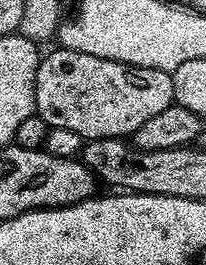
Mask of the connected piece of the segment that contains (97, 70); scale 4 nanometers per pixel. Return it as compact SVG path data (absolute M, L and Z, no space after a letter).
M60 46L58 50L59 51L51 51L48 55L46 52L46 54L40 58L39 68L35 74L35 114L41 116L41 118L47 122L48 127L69 129L72 133L80 135L85 141L88 139L121 139L134 136L135 131L141 129L141 125L145 125L145 121L149 121L149 117L153 117L157 113L162 113L164 109L169 109L171 104L175 102L175 80L170 71L138 67L137 65L129 65L121 61L109 61L105 57L93 57L89 53L71 51L64 46Z

